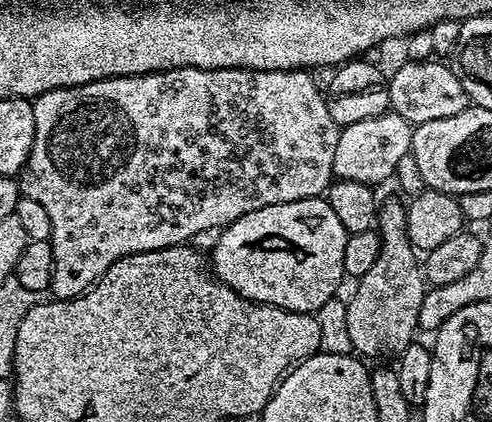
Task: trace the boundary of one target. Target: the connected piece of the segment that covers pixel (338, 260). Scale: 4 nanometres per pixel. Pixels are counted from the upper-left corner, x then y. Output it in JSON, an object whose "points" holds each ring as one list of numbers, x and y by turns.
{"points":[[323,197,294,200,246,212,219,231,220,239,210,253,212,273,246,300,267,306,280,306,299,314,316,314,336,294,340,281,345,281,342,256,346,256,348,230,334,216,334,208]]}

